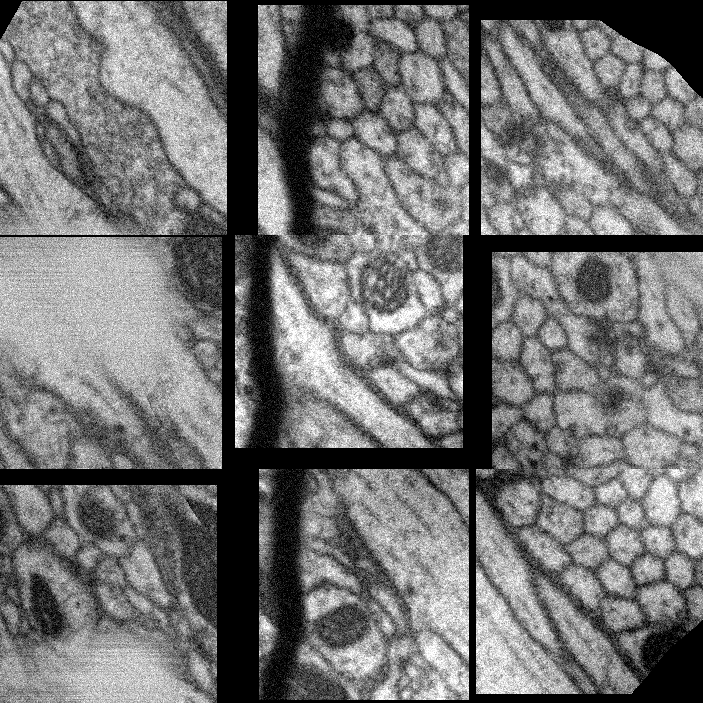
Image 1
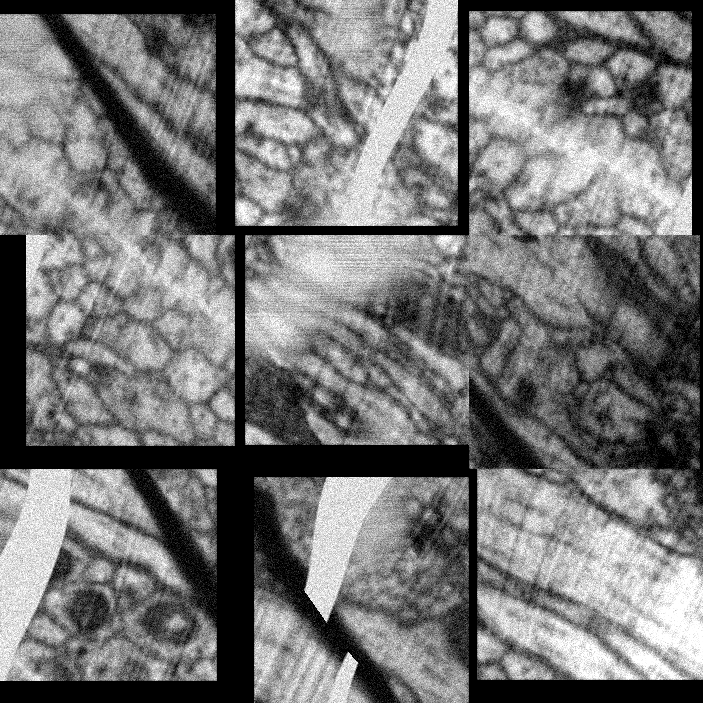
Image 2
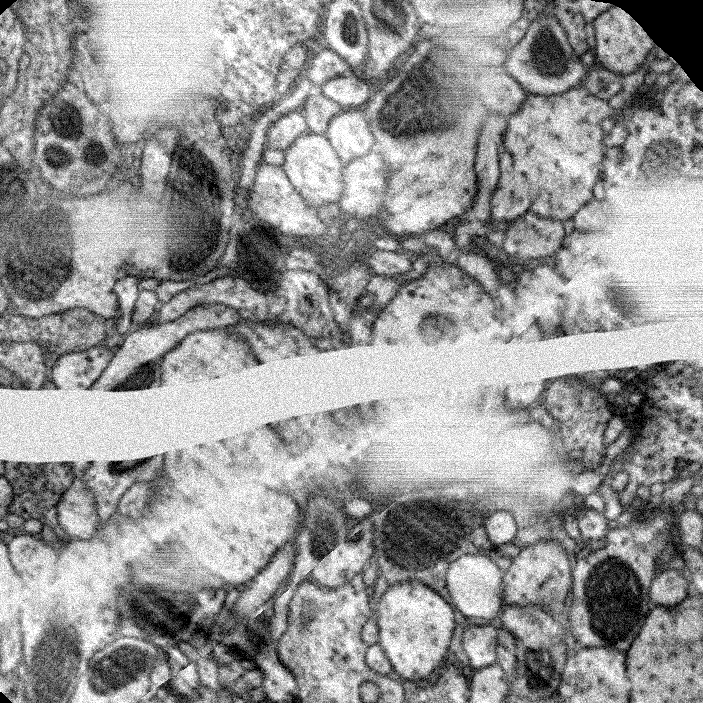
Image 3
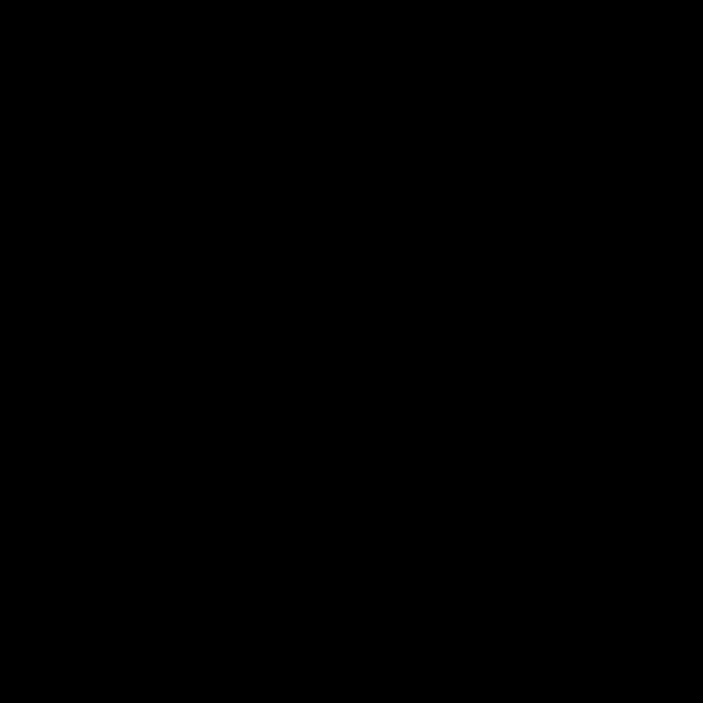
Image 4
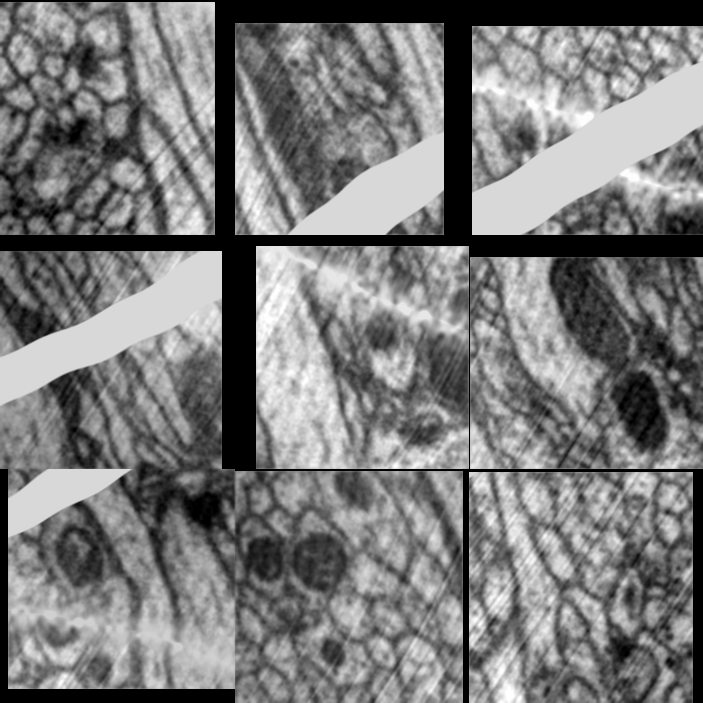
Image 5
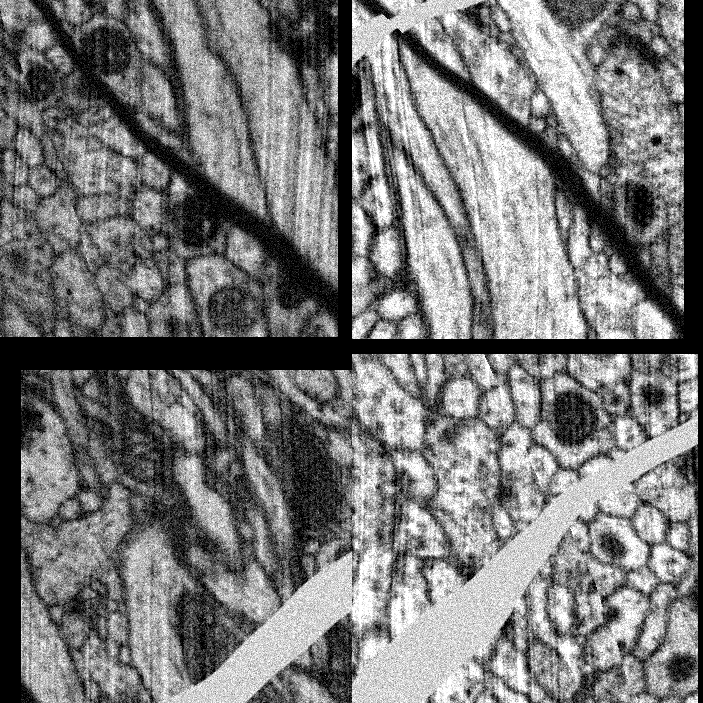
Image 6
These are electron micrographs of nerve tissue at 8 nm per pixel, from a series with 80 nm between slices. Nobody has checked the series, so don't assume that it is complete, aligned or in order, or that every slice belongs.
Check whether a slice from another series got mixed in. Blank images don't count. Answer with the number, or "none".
3

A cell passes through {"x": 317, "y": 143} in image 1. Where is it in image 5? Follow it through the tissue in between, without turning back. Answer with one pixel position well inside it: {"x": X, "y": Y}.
{"x": 699, "y": 44}

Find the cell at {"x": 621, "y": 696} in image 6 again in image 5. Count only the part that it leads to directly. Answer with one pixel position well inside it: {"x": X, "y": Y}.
{"x": 8, "y": 229}

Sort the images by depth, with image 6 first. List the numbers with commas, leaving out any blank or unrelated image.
6, 2, 5, 1

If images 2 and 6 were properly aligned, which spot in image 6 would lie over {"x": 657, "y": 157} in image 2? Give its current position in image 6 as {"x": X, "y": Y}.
{"x": 653, "y": 507}

